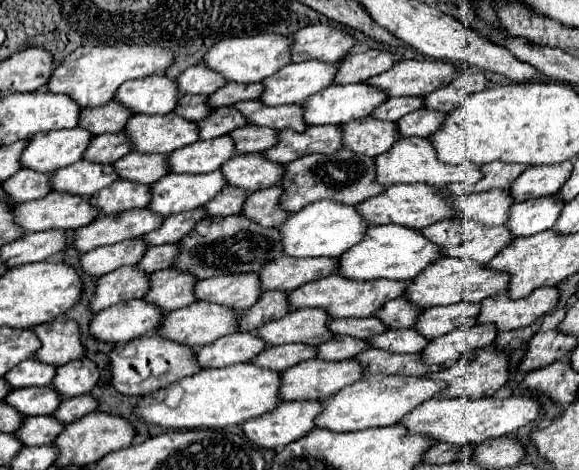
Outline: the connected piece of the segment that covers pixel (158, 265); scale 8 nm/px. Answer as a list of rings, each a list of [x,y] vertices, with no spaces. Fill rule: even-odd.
[[[175,244],[167,246],[151,246],[143,254],[143,258],[137,262],[137,268],[143,270],[145,274],[153,274],[157,270],[169,268],[171,266],[171,254],[175,254]]]

